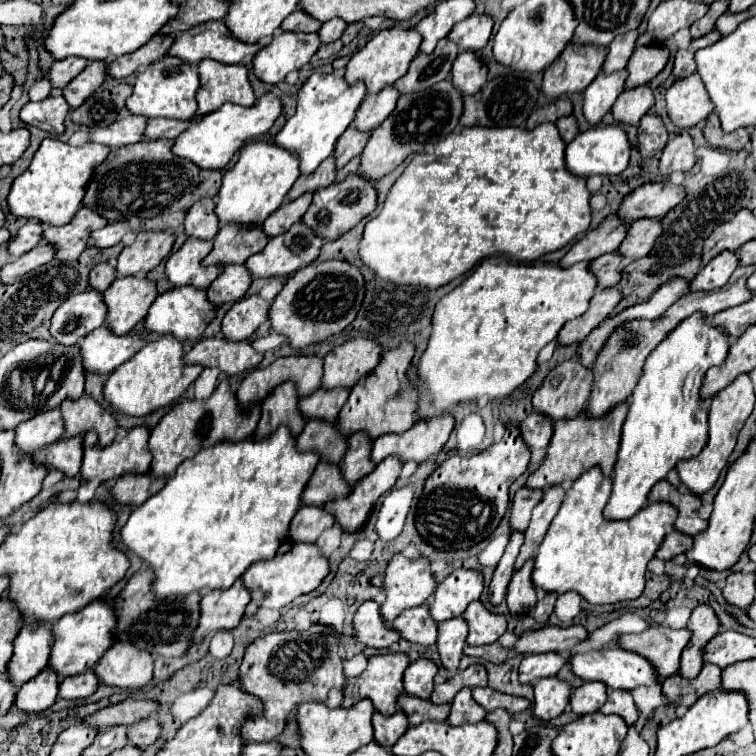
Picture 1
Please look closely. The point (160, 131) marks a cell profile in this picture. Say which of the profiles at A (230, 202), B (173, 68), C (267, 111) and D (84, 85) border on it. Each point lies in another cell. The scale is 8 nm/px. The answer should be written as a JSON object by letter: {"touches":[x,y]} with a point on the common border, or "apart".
{"A":"apart","B":{"touches":[171,118]},"C":{"touches":[184,130]},"D":"apart"}

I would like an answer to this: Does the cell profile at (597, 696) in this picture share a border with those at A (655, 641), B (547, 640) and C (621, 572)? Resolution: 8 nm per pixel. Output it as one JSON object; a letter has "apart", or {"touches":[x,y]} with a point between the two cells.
{"A":"apart","B":"apart","C":"apart"}

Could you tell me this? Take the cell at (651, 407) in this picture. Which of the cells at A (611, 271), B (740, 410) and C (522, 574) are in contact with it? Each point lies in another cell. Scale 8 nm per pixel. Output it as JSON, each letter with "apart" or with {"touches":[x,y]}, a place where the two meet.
{"A":"apart","B":{"touches":[705,443]},"C":"apart"}

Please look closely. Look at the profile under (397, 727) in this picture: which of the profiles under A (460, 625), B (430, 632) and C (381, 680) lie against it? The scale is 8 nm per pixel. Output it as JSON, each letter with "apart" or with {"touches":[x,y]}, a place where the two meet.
{"A":"apart","B":"apart","C":{"touches":[386,715]}}

